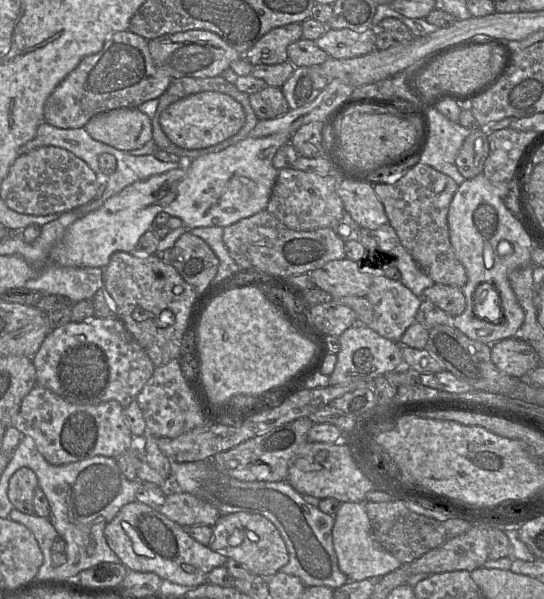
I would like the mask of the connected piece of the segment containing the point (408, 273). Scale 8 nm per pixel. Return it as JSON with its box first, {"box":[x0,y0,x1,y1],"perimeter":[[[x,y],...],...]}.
{"box":[388,245,435,297],"perimeter":[[[402,245],[396,246],[388,254],[396,256],[396,261],[391,264],[394,264],[400,271],[400,282],[416,296],[422,297],[423,291],[435,284]]]}

